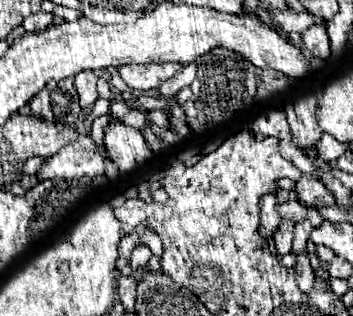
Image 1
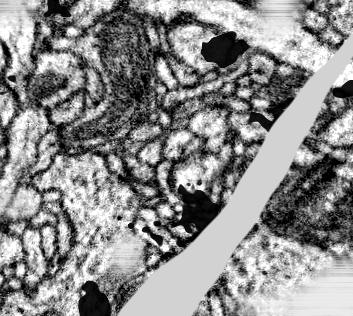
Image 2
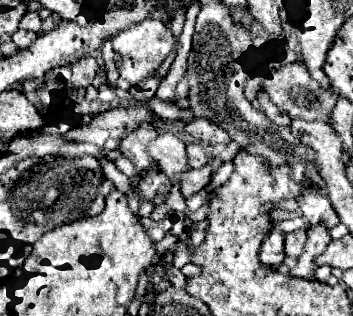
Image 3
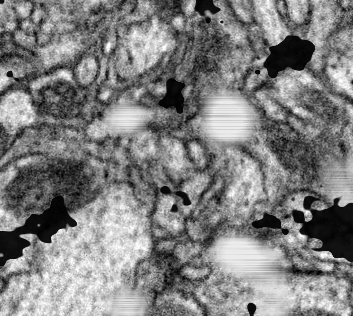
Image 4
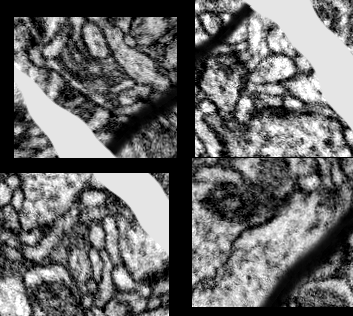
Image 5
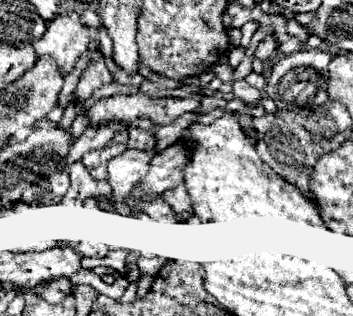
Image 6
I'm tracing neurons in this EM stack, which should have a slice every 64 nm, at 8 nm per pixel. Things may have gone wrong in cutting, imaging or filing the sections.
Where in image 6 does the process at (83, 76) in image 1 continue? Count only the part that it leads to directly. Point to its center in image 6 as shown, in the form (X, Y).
(266, 46)

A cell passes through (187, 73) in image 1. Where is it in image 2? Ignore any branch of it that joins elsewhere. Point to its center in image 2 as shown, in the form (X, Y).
(185, 78)

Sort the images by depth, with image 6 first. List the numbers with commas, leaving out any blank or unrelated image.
6, 5, 4, 3, 2, 1

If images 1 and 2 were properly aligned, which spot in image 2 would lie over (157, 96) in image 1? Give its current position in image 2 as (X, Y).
(187, 76)

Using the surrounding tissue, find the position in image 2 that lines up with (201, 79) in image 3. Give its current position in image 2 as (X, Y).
(139, 75)

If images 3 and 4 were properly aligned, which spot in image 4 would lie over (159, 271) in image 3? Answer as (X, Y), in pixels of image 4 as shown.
(157, 272)

